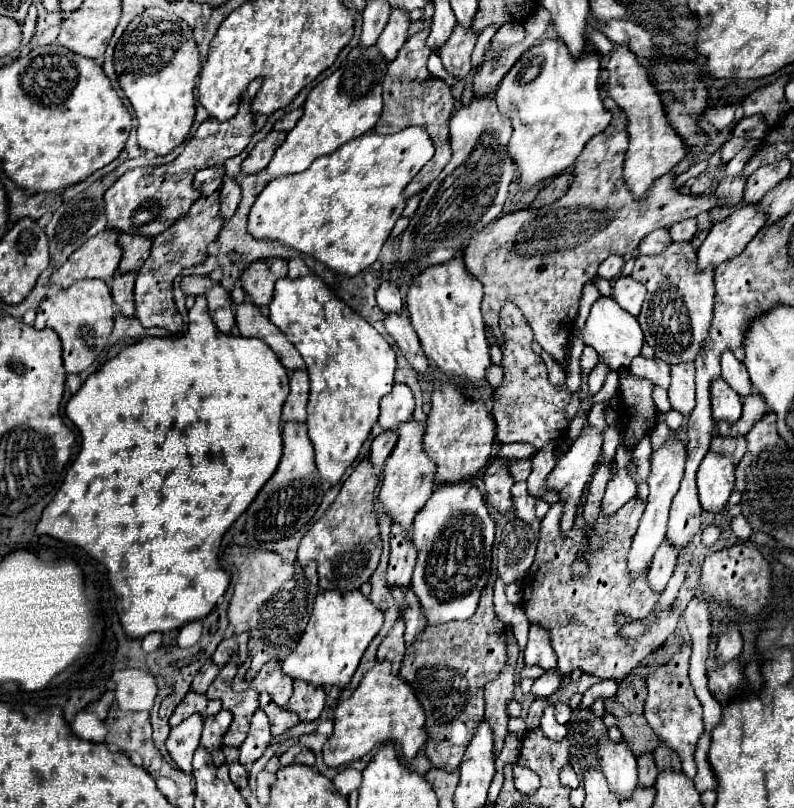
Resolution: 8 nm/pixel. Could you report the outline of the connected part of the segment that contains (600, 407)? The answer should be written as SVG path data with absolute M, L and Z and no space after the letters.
M594 403L590 413L588 413L588 427L580 433L578 441L568 449L568 453L564 453L556 467L552 469L552 473L548 475L548 487L558 491L560 493L560 501L564 501L564 515L562 515L562 531L568 531L572 521L574 521L574 515L576 515L576 509L578 509L578 503L588 487L588 483L592 481L592 475L596 471L596 465L600 461L600 455L602 455L602 433L606 431L606 403Z

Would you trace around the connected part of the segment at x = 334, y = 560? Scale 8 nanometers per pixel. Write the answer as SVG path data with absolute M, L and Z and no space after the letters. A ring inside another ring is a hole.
M360 461L352 475L342 485L336 501L326 513L308 529L298 547L298 563L318 563L318 577L322 589L352 591L360 589L376 571L382 555L382 539L378 529L378 513L374 509L374 489L380 483L380 475L370 461Z

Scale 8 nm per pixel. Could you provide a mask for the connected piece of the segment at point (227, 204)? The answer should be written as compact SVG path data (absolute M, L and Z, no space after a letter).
M226 179L222 185L222 193L220 193L220 211L226 221L234 215L238 203L240 203L240 195L242 195L240 185L232 179Z

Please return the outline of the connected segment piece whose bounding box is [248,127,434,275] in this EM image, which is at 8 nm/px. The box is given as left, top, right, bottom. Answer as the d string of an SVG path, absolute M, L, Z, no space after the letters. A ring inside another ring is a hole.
M406 127L394 135L366 133L342 145L334 153L318 157L302 173L272 179L258 195L248 213L248 233L254 239L272 239L290 245L322 261L338 273L358 275L362 269L370 267L378 259L384 241L388 239L394 223L400 219L406 207L406 185L432 159L432 155L432 139L422 127Z

